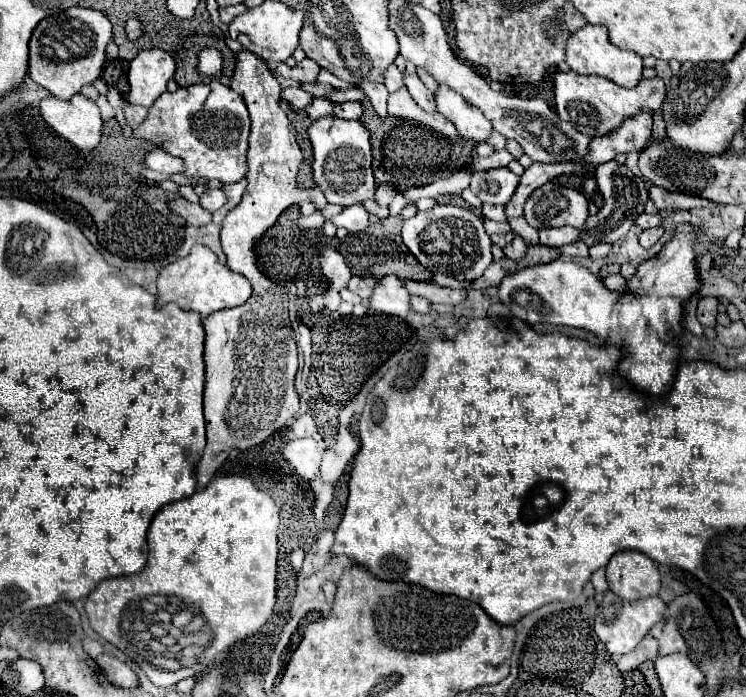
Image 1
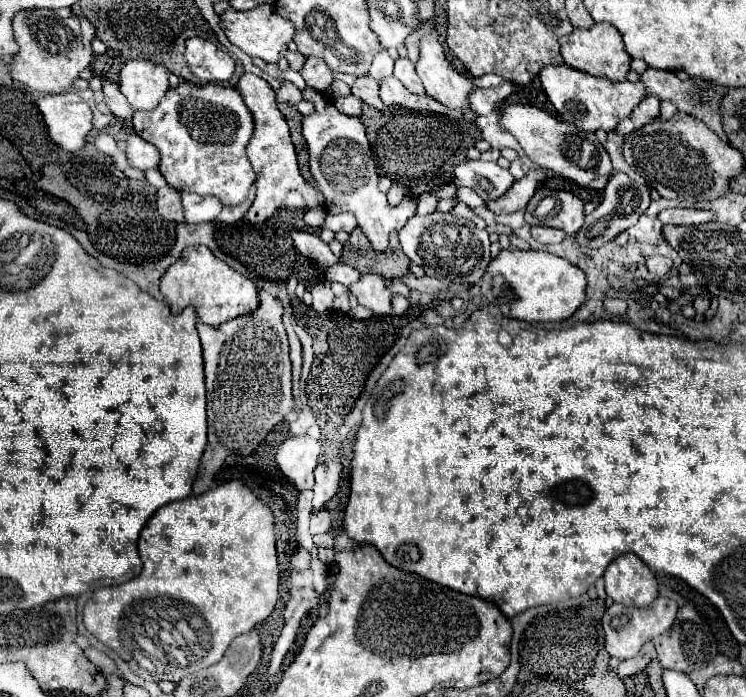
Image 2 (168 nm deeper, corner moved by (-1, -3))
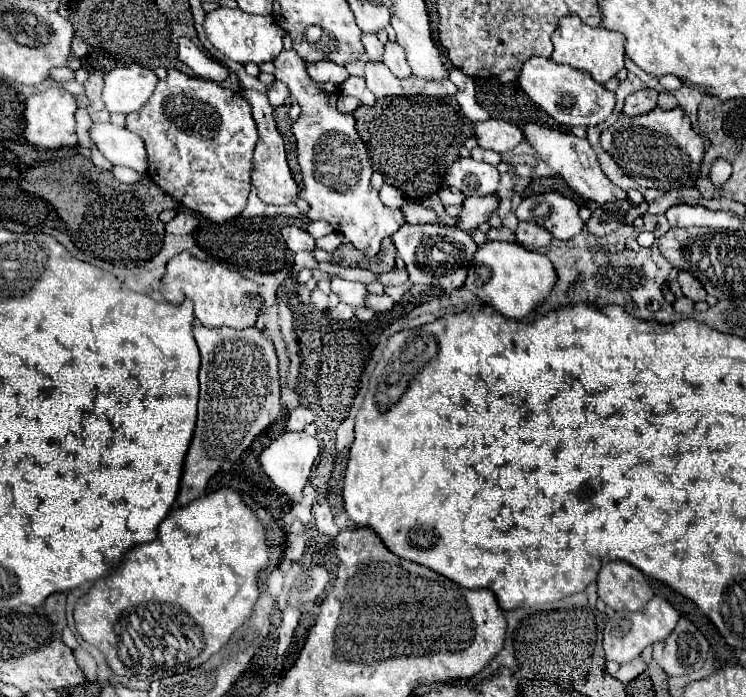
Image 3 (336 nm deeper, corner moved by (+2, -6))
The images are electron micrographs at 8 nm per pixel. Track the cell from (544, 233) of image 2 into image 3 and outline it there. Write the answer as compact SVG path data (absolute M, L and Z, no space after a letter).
M519 222L515 228L515 242L519 242L521 246L535 250L541 246L547 246L551 242L553 236L549 236L549 232L545 232L545 228L533 224L533 222Z

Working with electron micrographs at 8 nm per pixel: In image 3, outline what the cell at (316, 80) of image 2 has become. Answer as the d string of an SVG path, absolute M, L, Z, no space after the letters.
M319 60L319 62L309 62L307 72L315 82L331 82L331 84L341 84L349 74L343 66L333 64L329 60Z

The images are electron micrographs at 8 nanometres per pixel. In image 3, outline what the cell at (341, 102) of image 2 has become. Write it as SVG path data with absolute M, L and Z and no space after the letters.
M341 94L339 100L337 100L337 108L339 108L341 112L353 112L357 106L359 106L359 100L353 98L353 96L345 96L345 94Z

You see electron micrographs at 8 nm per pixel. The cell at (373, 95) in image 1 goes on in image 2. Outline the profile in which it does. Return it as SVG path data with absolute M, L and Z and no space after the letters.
M360 77L360 79L356 79L356 83L352 85L352 95L360 97L366 105L376 107L378 111L384 111L384 103L380 101L378 89L380 89L380 85L378 85L372 77Z

